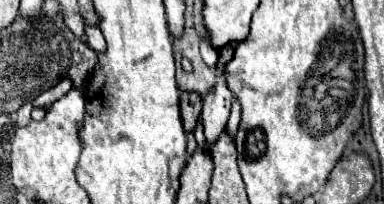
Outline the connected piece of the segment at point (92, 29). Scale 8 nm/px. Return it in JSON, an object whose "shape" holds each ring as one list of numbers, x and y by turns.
{"shape":[[84,26,84,36,86,36,86,44,98,52,102,52,106,48,106,42,104,42,104,36,100,32,98,26]]}

